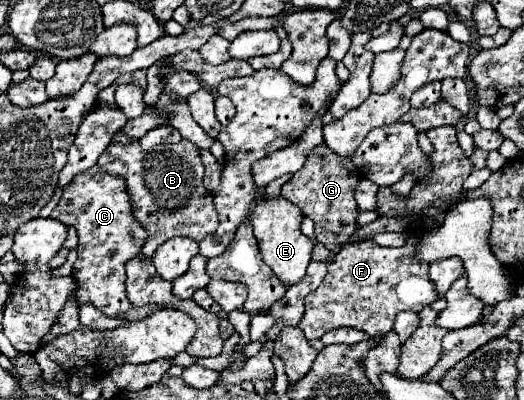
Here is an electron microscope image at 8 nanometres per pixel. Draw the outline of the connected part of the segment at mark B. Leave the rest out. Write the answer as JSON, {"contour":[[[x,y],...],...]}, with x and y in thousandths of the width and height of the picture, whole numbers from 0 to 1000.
{"contour":[[[223,333],[185,413],[208,438],[231,443],[239,453],[254,543],[284,583],[261,638],[265,648],[284,648],[307,608],[334,588],[384,603],[391,588],[414,573],[418,543],[406,513],[406,493],[387,468],[391,423],[384,388],[365,353],[349,348],[338,363],[307,363],[273,378],[261,348],[246,348]]]}

